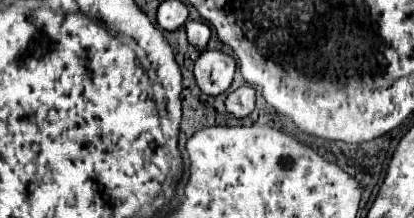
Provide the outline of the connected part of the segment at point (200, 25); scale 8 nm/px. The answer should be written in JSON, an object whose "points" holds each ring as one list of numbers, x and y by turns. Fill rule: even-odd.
{"points":[[187,22,185,24,187,28,187,38,189,42,201,52,207,48,207,42,209,42,209,36,211,36,211,30,205,22]]}

